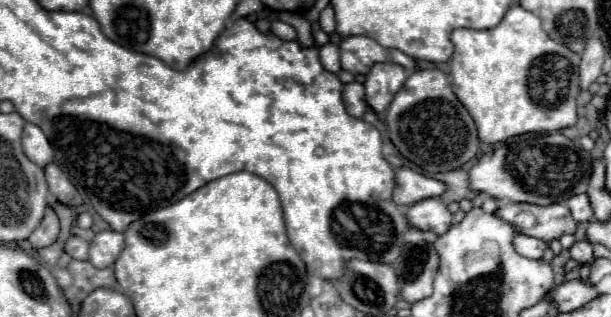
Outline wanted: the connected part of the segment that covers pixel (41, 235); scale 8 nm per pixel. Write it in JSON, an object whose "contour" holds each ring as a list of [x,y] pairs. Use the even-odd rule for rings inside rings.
{"contour":[[[48,208],[42,224],[32,232],[32,236],[28,240],[30,240],[34,250],[42,250],[42,248],[50,246],[58,238],[58,232],[60,232],[58,216],[56,216],[56,212],[52,208]]]}

